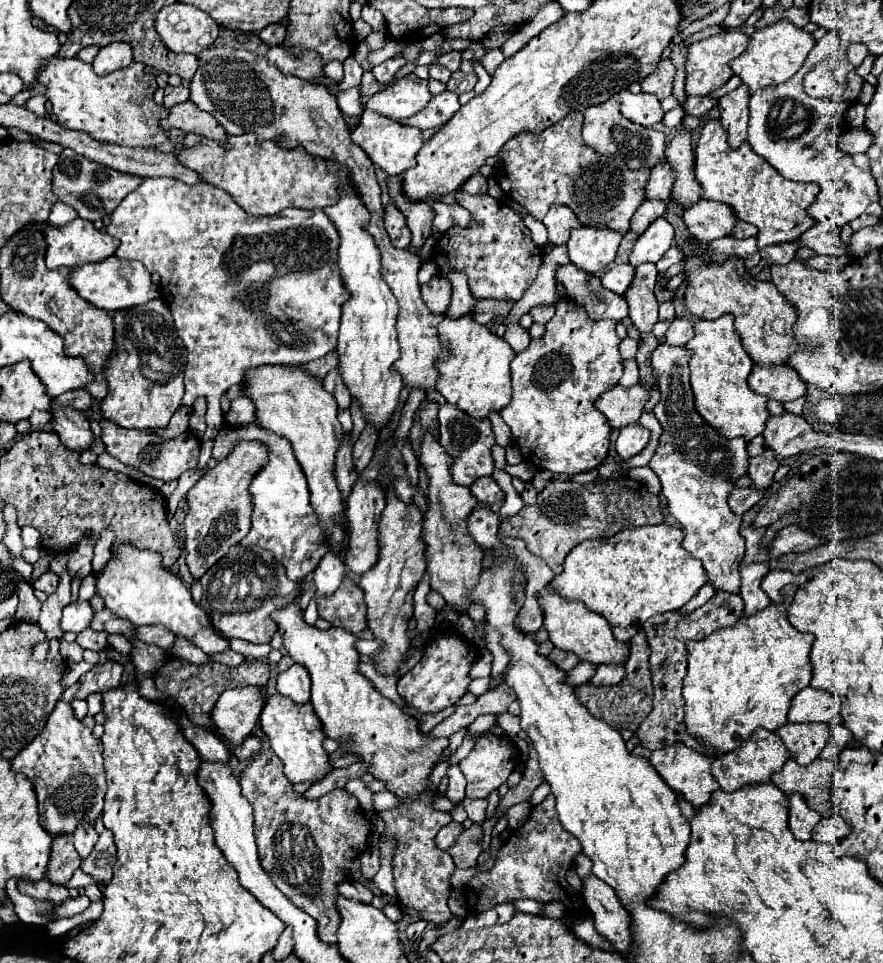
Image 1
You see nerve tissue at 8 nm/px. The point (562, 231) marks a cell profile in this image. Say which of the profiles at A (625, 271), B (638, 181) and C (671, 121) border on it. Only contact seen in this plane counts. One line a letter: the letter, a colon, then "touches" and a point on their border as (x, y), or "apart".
A: apart
B: touches (567, 207)
C: apart

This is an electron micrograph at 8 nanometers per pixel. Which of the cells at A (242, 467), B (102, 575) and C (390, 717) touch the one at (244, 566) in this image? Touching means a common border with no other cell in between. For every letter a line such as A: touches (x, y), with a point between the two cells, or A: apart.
A: touches (219, 558)
B: touches (209, 617)
C: touches (277, 610)

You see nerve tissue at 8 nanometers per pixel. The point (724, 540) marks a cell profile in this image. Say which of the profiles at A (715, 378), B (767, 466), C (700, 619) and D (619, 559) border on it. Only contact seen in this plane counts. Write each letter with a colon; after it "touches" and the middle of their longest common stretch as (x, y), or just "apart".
A: touches (697, 410)
B: touches (746, 467)
C: touches (727, 591)
D: touches (691, 554)

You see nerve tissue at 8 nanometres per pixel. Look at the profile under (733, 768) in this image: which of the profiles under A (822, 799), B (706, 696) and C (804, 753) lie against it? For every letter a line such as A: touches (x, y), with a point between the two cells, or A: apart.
A: touches (778, 769)
B: touches (746, 739)
C: touches (783, 744)

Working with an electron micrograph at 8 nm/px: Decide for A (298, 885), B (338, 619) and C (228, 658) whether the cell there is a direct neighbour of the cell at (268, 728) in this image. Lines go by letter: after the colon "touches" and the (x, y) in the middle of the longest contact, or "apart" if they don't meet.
A: touches (280, 764)
B: apart
C: apart

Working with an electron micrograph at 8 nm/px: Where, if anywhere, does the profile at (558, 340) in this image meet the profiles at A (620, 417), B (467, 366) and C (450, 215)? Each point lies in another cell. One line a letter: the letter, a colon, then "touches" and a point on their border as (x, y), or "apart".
A: touches (601, 411)
B: touches (510, 384)
C: apart

